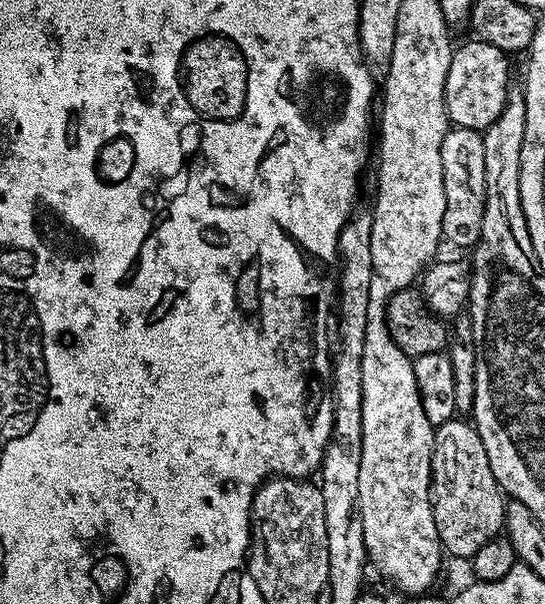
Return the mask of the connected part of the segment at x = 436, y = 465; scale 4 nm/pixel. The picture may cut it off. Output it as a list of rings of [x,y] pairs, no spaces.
[[[455,419],[437,426],[434,430],[434,458],[430,464],[432,474],[432,504],[436,531],[442,541],[443,550],[454,557],[472,559],[484,543],[503,532],[506,523],[506,501],[502,489],[492,475],[492,467],[488,463],[488,451],[484,451],[484,443],[478,430],[466,419]]]

